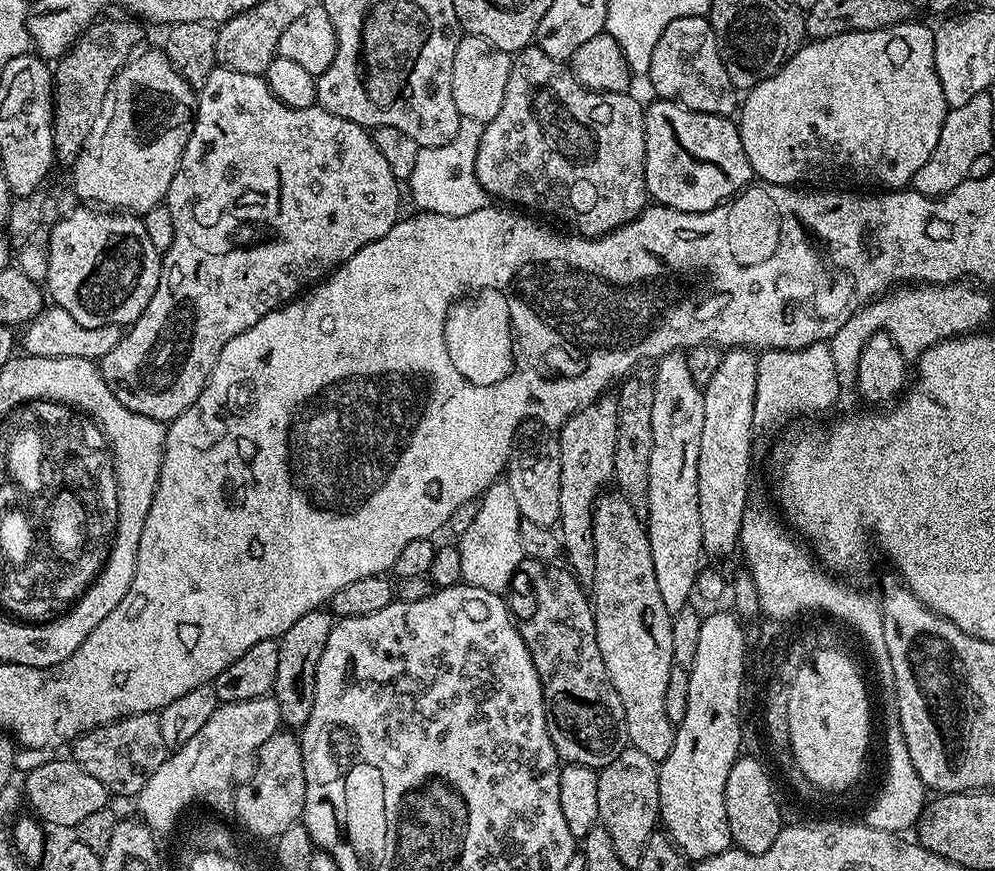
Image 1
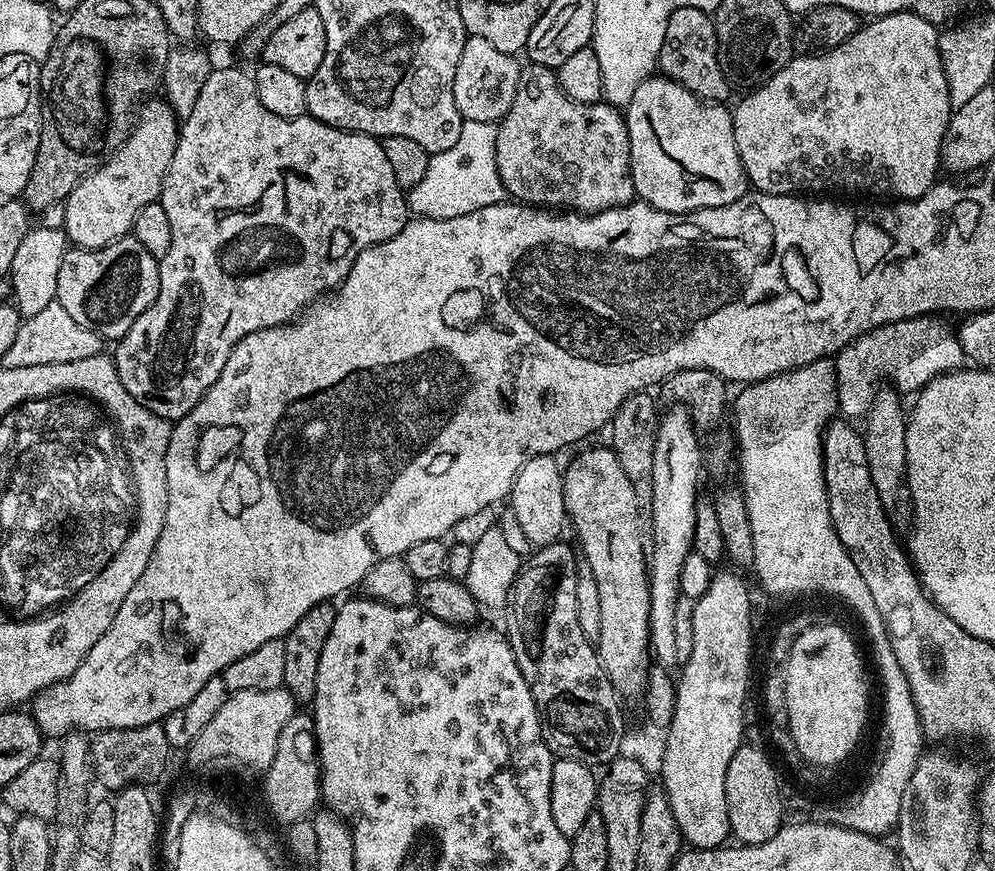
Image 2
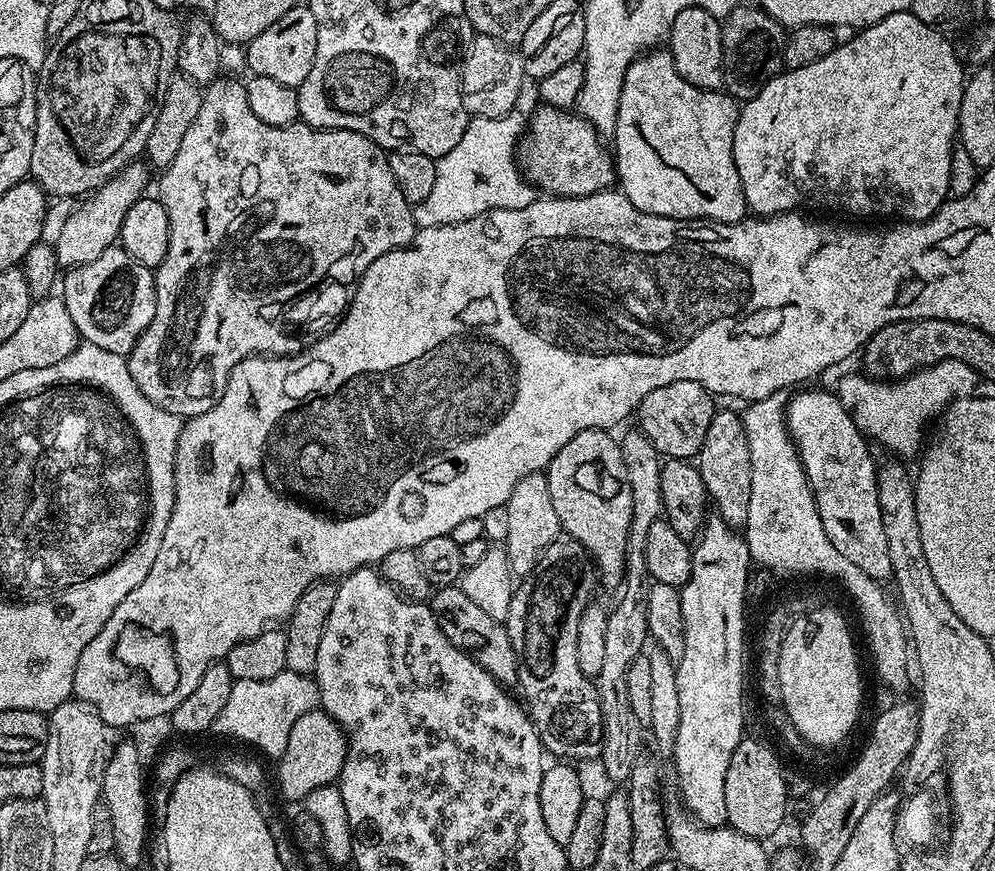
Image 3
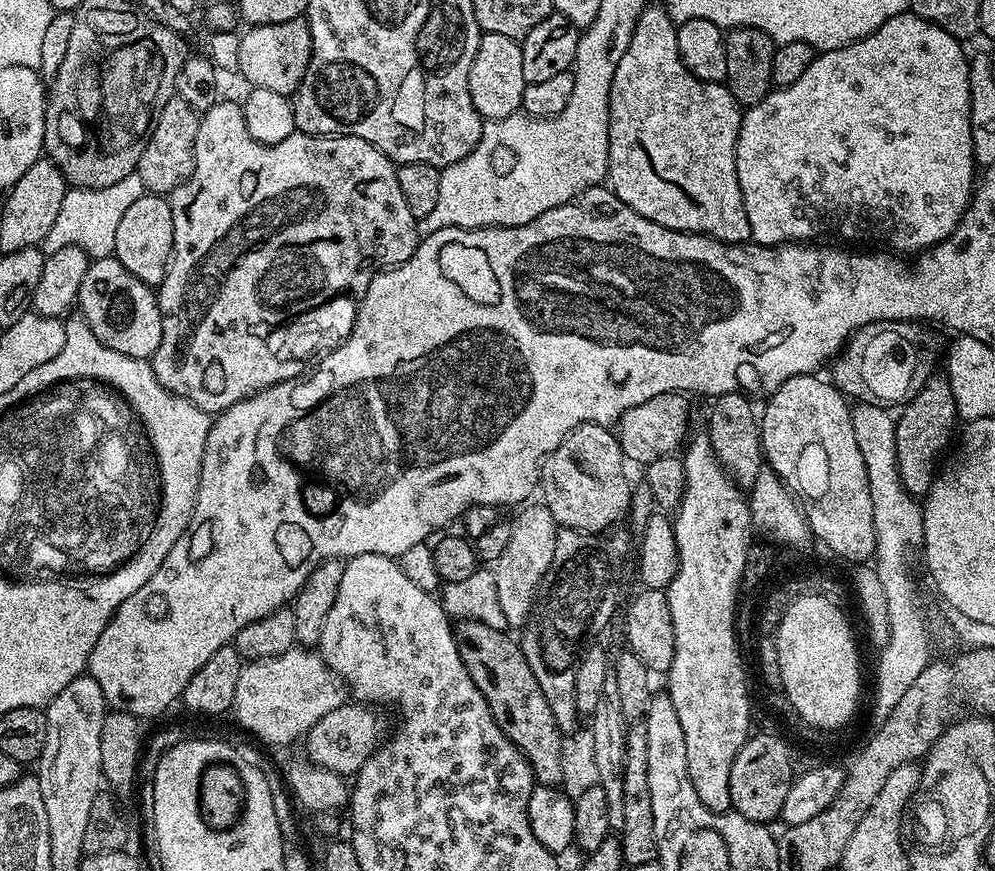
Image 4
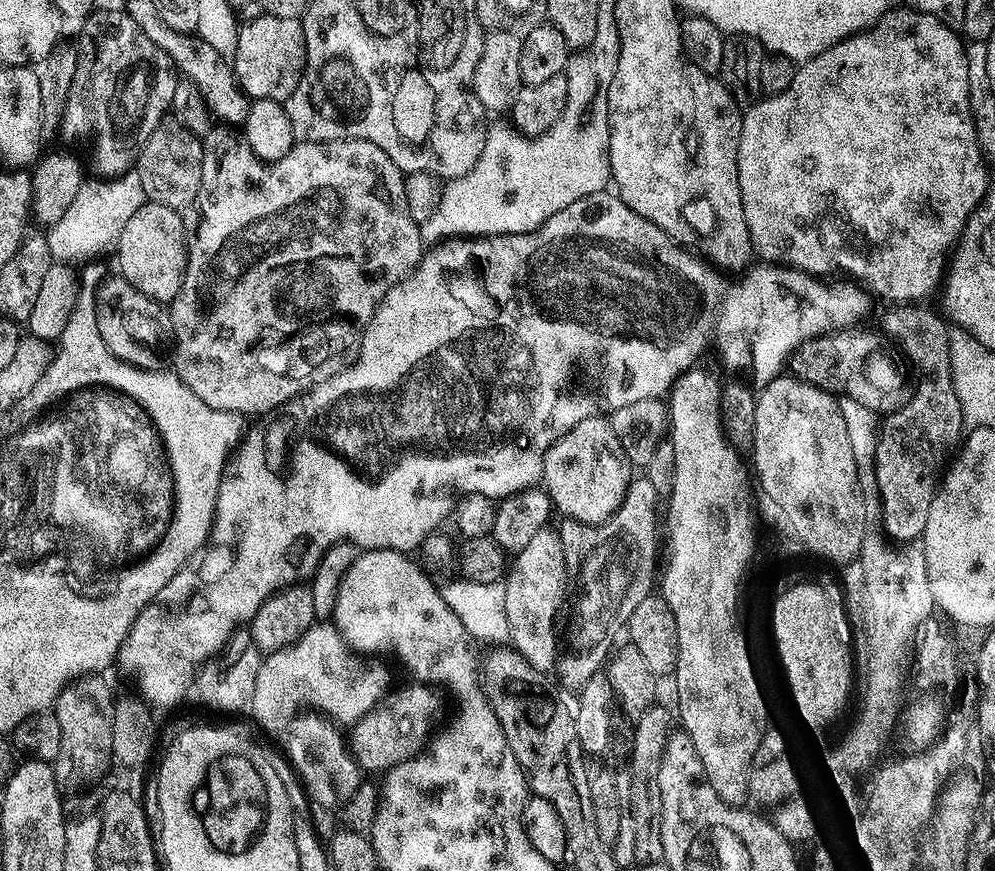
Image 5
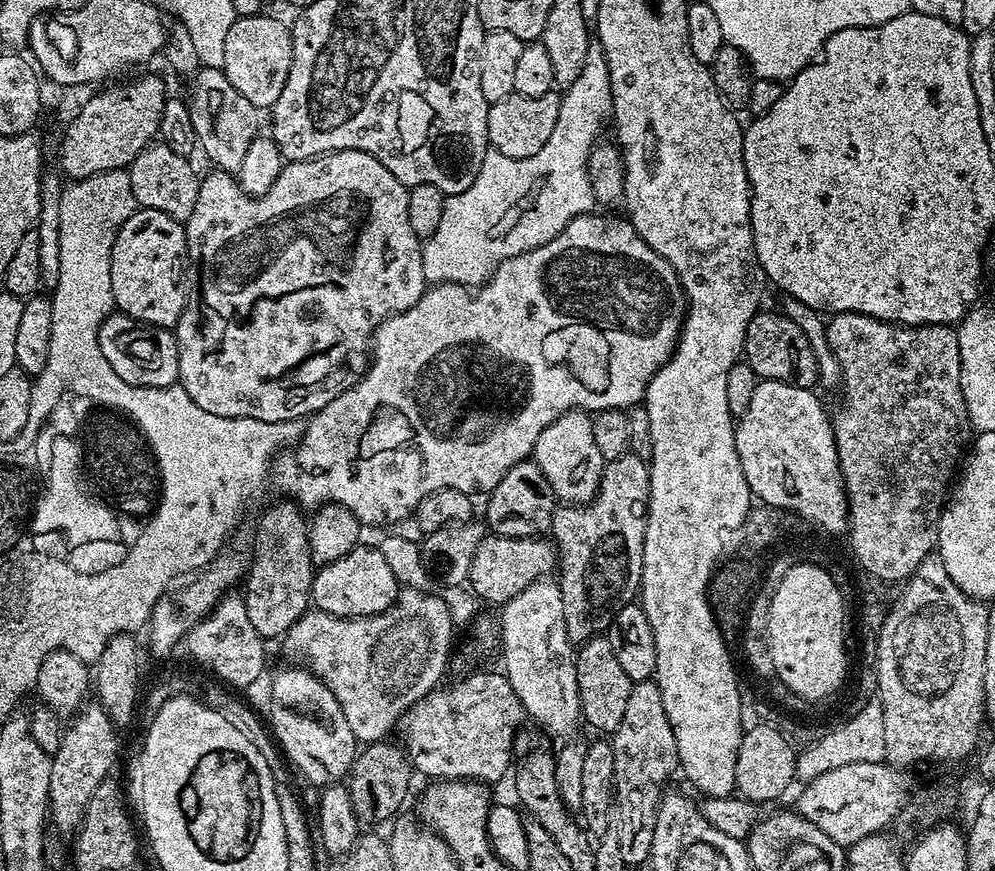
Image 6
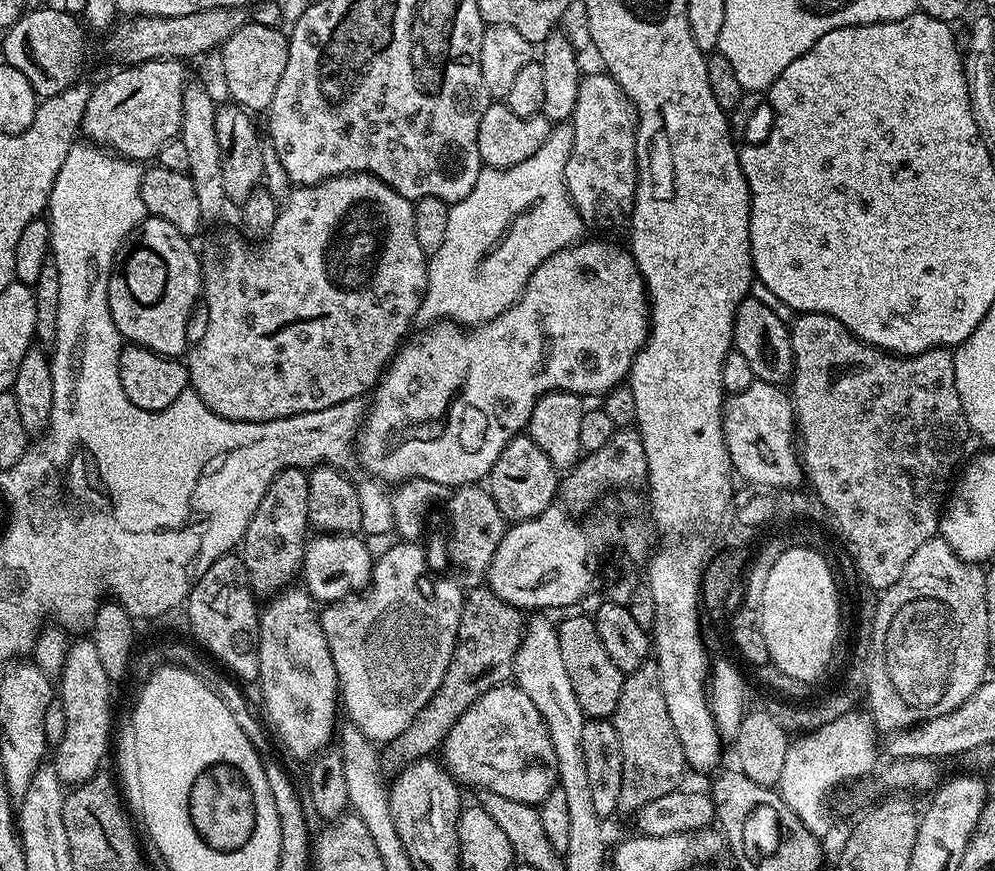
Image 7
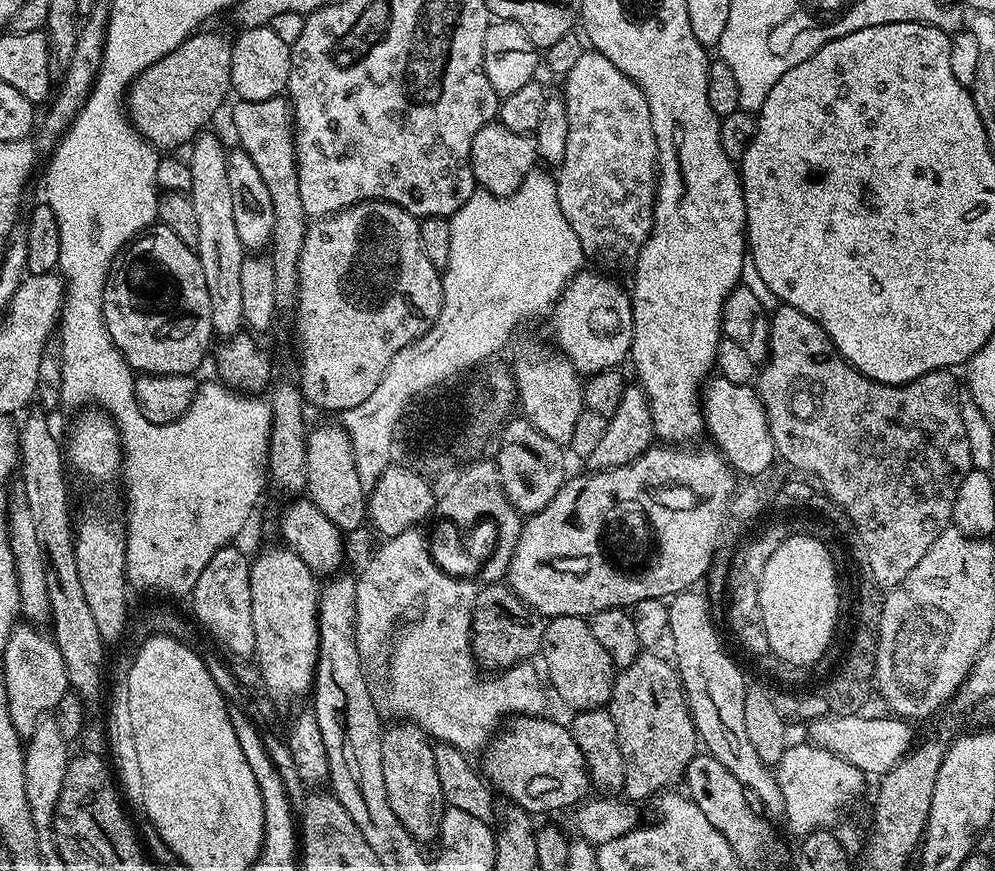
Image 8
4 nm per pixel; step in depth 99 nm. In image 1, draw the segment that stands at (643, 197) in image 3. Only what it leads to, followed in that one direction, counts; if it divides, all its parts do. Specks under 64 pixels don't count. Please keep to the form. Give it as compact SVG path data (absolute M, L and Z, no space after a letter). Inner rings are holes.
M672 100L653 101L644 108L646 186L657 205L705 212L749 187L754 176L750 158L746 158L739 127L729 117L695 112Z

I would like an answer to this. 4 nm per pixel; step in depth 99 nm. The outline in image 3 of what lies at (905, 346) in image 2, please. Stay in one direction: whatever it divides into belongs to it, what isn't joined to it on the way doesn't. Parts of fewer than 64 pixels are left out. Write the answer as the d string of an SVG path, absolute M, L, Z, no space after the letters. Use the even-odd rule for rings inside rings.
M943 360L894 381L888 378L869 378L864 374L844 376L837 382L836 388L834 387L834 394L842 402L845 410L852 415L852 420L860 432L870 438L874 436L892 452L915 457L922 448L920 431L923 430L924 423L932 415L935 417L953 400L973 395L977 391L976 383L976 372L970 366L966 366L966 362Z

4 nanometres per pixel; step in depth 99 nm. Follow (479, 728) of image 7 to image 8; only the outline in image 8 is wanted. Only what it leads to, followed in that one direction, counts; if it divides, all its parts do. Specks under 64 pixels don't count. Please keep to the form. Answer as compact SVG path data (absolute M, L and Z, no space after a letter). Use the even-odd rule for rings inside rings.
M519 715L507 721L506 727L483 749L482 775L497 793L529 814L556 812L559 808L575 809L589 799L588 767L571 731L543 715Z

